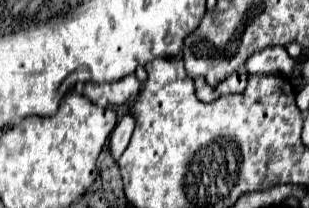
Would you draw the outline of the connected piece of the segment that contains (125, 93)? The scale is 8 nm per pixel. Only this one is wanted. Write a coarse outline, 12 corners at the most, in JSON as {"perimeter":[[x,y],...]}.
{"perimeter":[[135,75],[115,83],[87,85],[89,99],[123,105],[137,97],[141,83]]}

